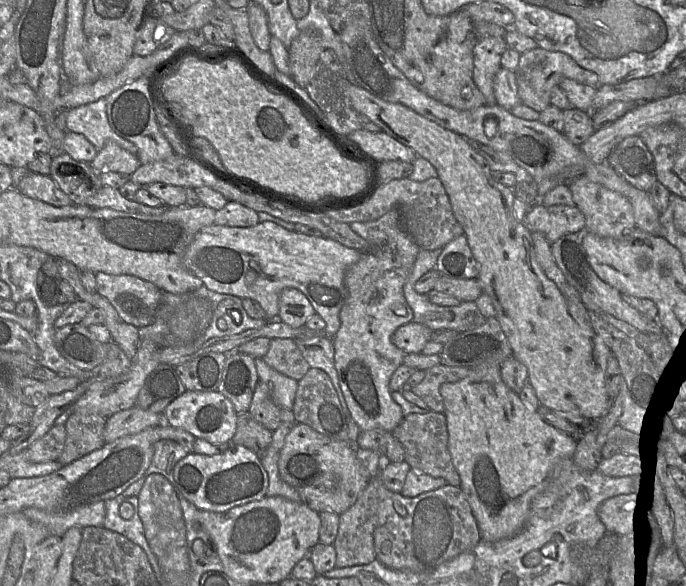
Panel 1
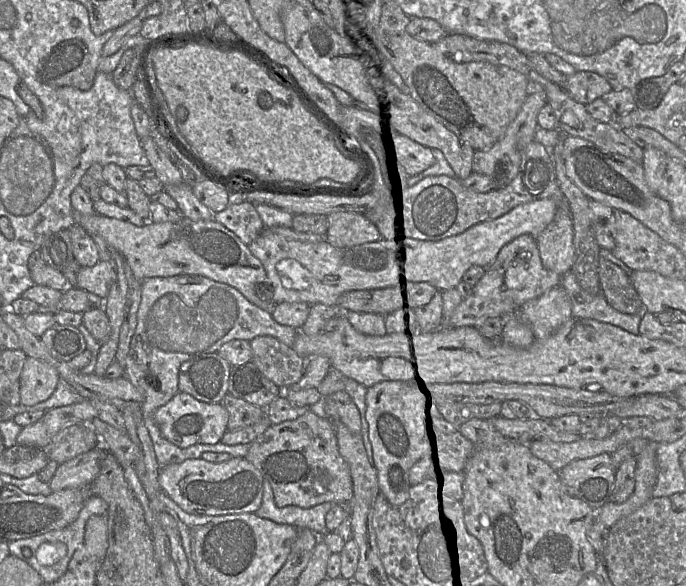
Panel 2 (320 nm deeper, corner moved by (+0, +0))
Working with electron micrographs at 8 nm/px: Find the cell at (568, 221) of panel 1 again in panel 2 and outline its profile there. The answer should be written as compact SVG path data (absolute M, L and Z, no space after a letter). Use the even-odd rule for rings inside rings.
M523 234L502 247L495 261L477 282L474 292L467 296L450 317L451 327L478 327L485 319L518 312L521 305L560 285L560 275L544 266L537 238Z

